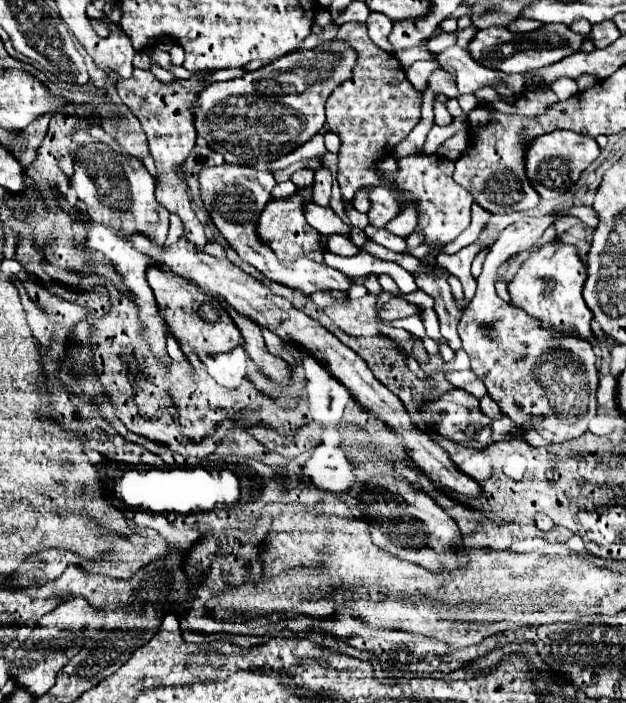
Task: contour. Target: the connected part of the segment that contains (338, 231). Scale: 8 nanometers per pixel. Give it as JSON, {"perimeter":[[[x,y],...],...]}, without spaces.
{"perimeter":[[[312,203],[306,209],[306,217],[308,217],[308,223],[312,223],[312,227],[316,227],[326,237],[330,237],[330,235],[344,235],[344,237],[348,237],[348,233],[350,233],[350,225],[344,223],[334,213],[332,207],[320,207],[320,205]]]}

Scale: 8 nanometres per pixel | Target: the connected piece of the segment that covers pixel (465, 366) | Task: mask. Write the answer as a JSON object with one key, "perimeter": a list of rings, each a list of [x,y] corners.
{"perimeter":[[[460,349],[454,358],[454,363],[444,363],[443,370],[444,372],[450,371],[462,371],[470,369],[470,360],[467,353]]]}

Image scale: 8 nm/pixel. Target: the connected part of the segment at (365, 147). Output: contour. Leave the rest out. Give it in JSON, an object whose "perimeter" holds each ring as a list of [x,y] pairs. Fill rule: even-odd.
{"perimeter":[[[344,23],[336,35],[346,39],[358,53],[358,65],[352,79],[336,87],[336,91],[326,101],[326,125],[336,131],[342,139],[342,149],[338,153],[338,183],[342,199],[350,199],[350,193],[364,185],[384,185],[376,165],[392,153],[392,149],[420,123],[422,117],[422,93],[406,79],[406,73],[398,59],[380,49],[368,37],[366,23]]]}

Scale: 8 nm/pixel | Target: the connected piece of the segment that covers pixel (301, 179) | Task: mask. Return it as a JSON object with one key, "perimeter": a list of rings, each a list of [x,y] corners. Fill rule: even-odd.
{"perimeter":[[[306,168],[296,171],[293,176],[294,178],[291,178],[291,180],[297,189],[304,189],[314,182],[314,172]]]}

